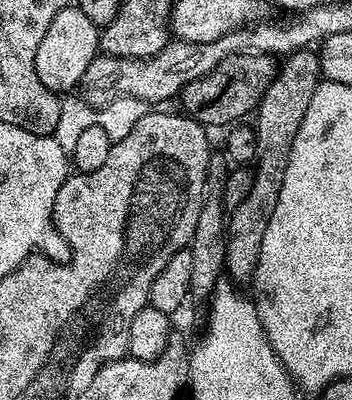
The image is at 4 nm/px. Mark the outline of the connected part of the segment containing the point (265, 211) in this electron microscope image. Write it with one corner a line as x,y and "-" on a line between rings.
312,50
294,52
277,67
274,82
270,82
255,110
256,156
250,194
246,194
246,199
238,202
238,206
231,209
227,217
224,267
233,281
248,282
256,275
262,234
266,234
270,214
274,214
282,181
286,179
286,166
290,162
290,150
294,146
298,126
302,126
302,118
306,118
306,106
310,106
310,98
314,98
314,90
321,82
319,55

